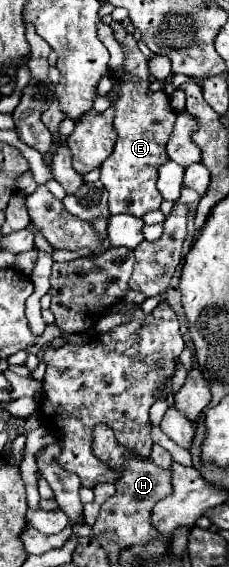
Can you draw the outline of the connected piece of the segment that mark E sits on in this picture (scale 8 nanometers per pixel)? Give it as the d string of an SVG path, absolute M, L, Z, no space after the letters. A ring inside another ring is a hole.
M128 33L124 39L124 63L120 71L114 71L114 79L116 85L112 85L112 91L118 93L118 97L112 101L114 105L114 129L118 133L116 145L112 155L100 165L100 181L104 183L104 187L108 189L110 197L108 197L108 209L112 215L116 213L130 213L134 217L142 217L148 211L160 209L162 203L162 195L156 189L156 179L158 179L158 169L166 163L166 141L174 129L174 121L176 121L176 111L170 107L170 97L164 91L150 91L150 73L148 73L148 61L142 55L142 51L136 45L136 39Z

